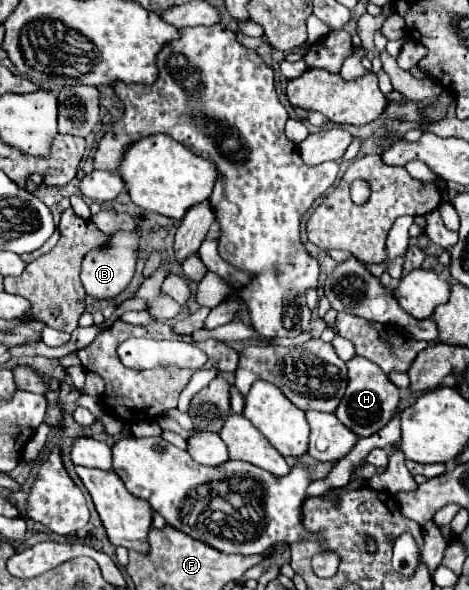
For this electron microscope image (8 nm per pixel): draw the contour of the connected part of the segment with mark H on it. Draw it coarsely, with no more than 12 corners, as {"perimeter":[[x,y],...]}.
{"perimeter":[[348,360],[336,416],[372,436],[398,414],[400,390],[374,362]]}

